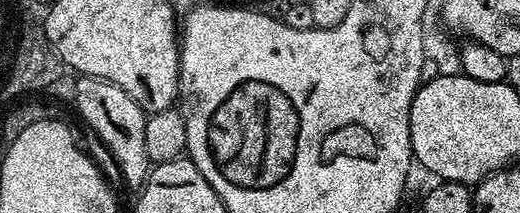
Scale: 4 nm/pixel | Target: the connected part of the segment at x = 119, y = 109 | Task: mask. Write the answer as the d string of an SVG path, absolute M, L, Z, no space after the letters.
M79 75L76 79L76 94L72 101L78 107L82 120L98 135L98 140L110 151L122 180L133 190L141 189L151 170L148 150L144 150L144 126L147 113L120 86L95 76Z

